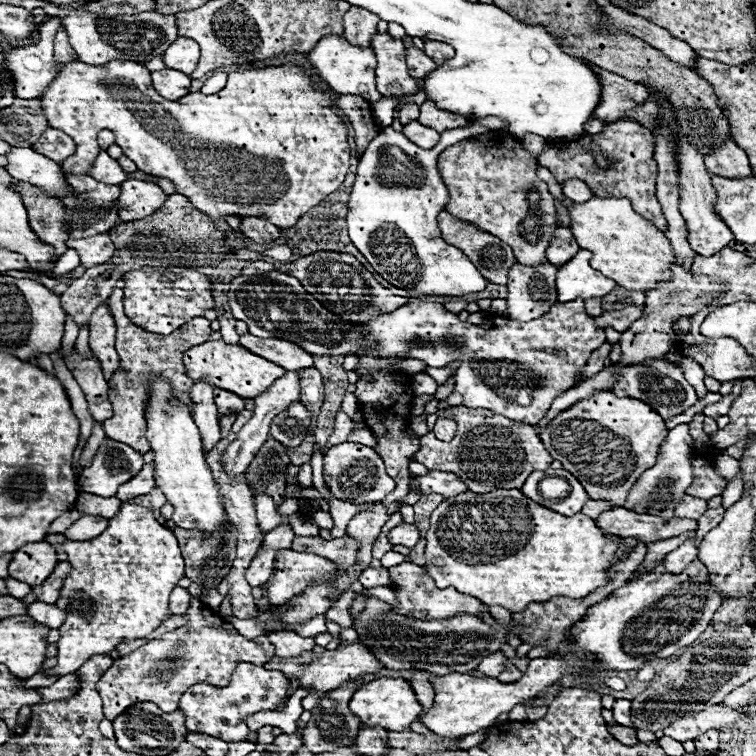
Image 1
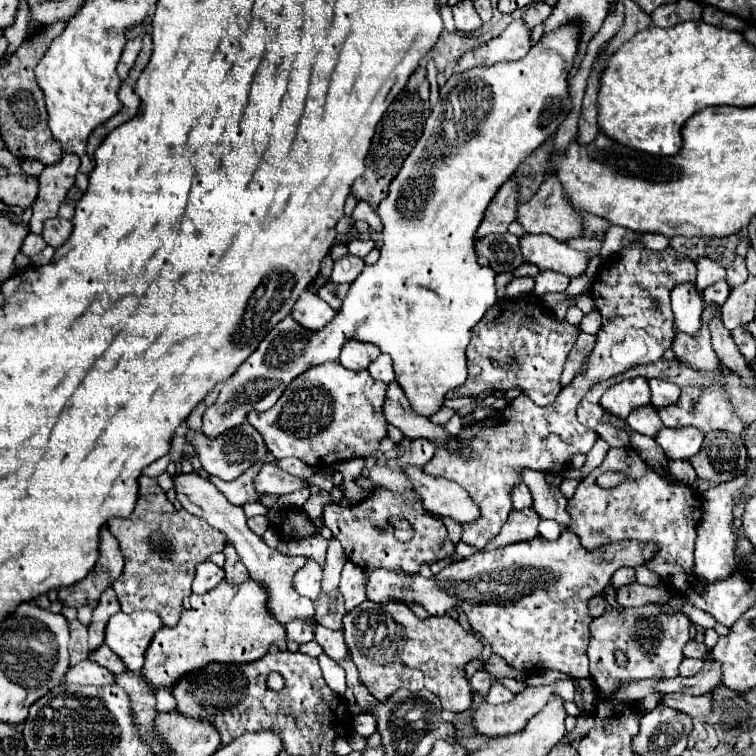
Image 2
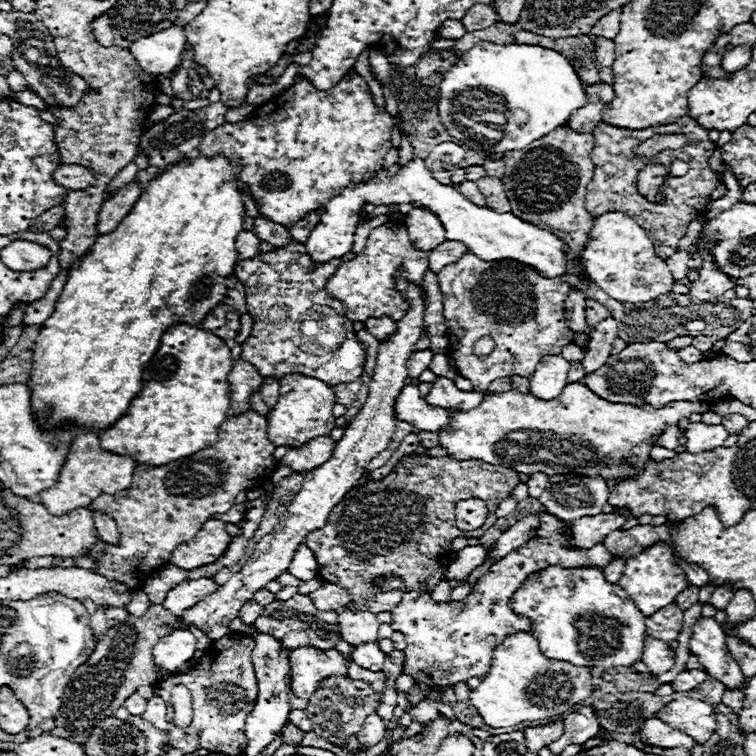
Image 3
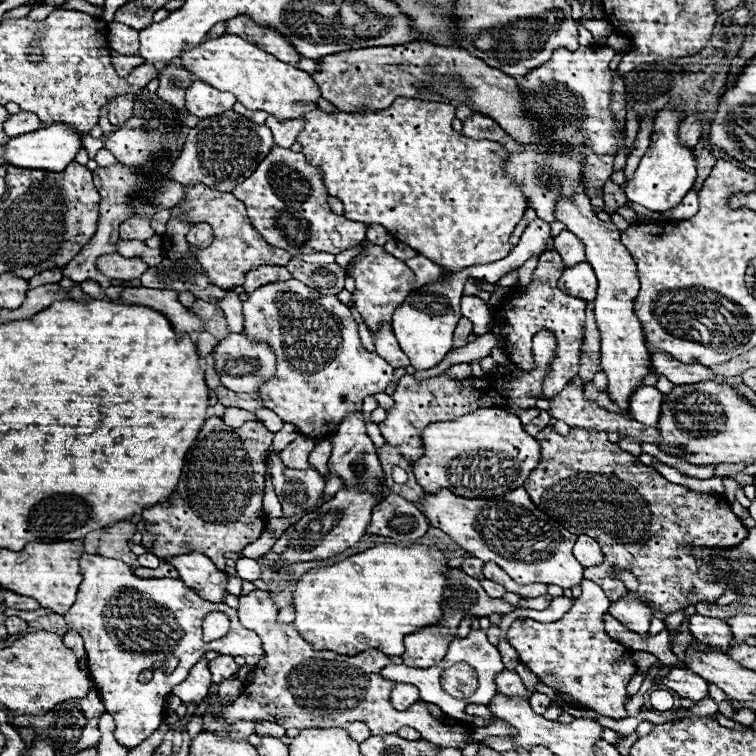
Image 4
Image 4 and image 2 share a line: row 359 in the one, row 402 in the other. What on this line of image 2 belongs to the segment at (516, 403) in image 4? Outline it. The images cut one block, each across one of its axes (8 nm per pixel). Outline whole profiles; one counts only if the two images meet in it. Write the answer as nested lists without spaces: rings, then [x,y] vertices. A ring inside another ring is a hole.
[[[508,298],[498,300],[484,318],[472,328],[472,338],[466,348],[468,380],[454,396],[478,396],[488,390],[508,390],[520,386],[538,406],[548,406],[562,390],[560,374],[568,352],[578,336],[578,326],[554,320],[550,308],[540,298]],[[512,354],[516,364],[510,370],[494,366],[494,362],[510,362]]]

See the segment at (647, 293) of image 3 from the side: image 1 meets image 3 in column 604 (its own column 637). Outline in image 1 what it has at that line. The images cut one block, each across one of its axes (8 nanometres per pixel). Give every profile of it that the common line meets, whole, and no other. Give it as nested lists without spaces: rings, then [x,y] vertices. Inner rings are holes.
[[[592,198],[584,204],[574,204],[572,208],[568,208],[568,212],[572,216],[570,230],[576,236],[578,246],[584,250],[590,250],[592,252],[592,266],[596,270],[600,270],[602,274],[606,274],[608,278],[616,280],[618,286],[628,288],[628,290],[636,290],[636,292],[646,292],[646,290],[652,290],[656,284],[668,282],[672,278],[670,266],[676,264],[676,256],[670,246],[670,240],[650,220],[636,214],[626,198]]]

